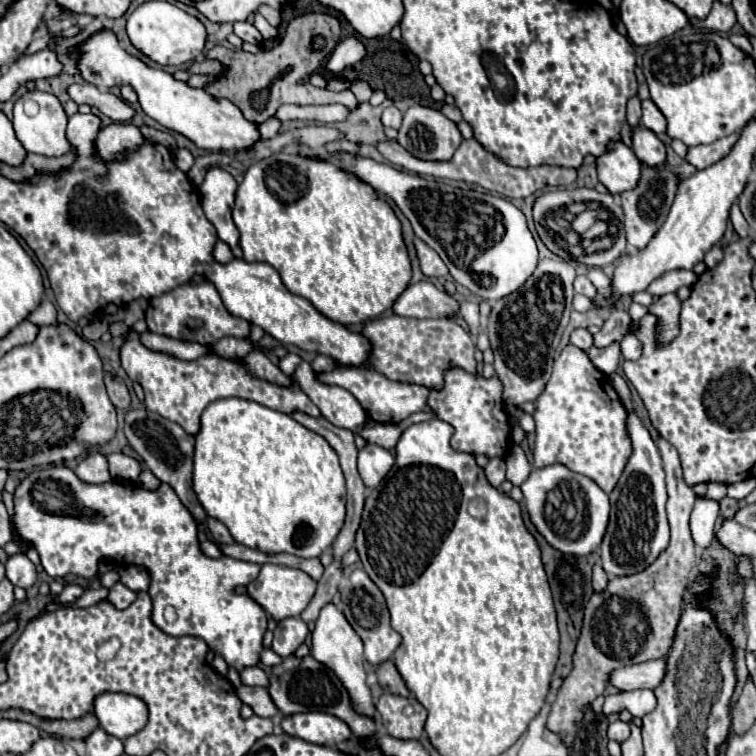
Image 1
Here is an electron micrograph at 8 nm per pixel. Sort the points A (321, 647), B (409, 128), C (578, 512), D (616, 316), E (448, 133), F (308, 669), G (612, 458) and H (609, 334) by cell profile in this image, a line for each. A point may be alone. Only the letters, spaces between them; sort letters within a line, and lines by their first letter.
A
B E
C
D H
F
G

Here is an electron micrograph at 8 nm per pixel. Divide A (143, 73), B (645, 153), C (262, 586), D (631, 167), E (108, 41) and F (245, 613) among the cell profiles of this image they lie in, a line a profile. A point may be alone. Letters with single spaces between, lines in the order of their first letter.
A E
B
C
D
F

